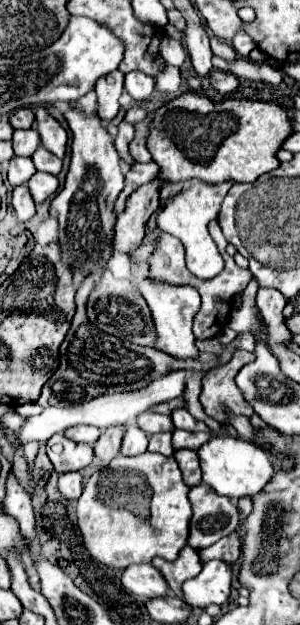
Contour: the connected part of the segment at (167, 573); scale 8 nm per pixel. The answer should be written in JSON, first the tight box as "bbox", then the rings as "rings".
{"bbox":[152,546,202,594],"rings":[[[184,546],[180,556],[176,560],[172,560],[172,562],[162,560],[162,558],[154,558],[152,564],[160,570],[160,574],[164,576],[164,580],[168,582],[168,586],[170,586],[170,590],[174,594],[180,594],[180,586],[186,580],[200,574],[200,570],[202,570],[202,564],[198,560],[198,552],[194,548],[190,548],[190,546]]]}

